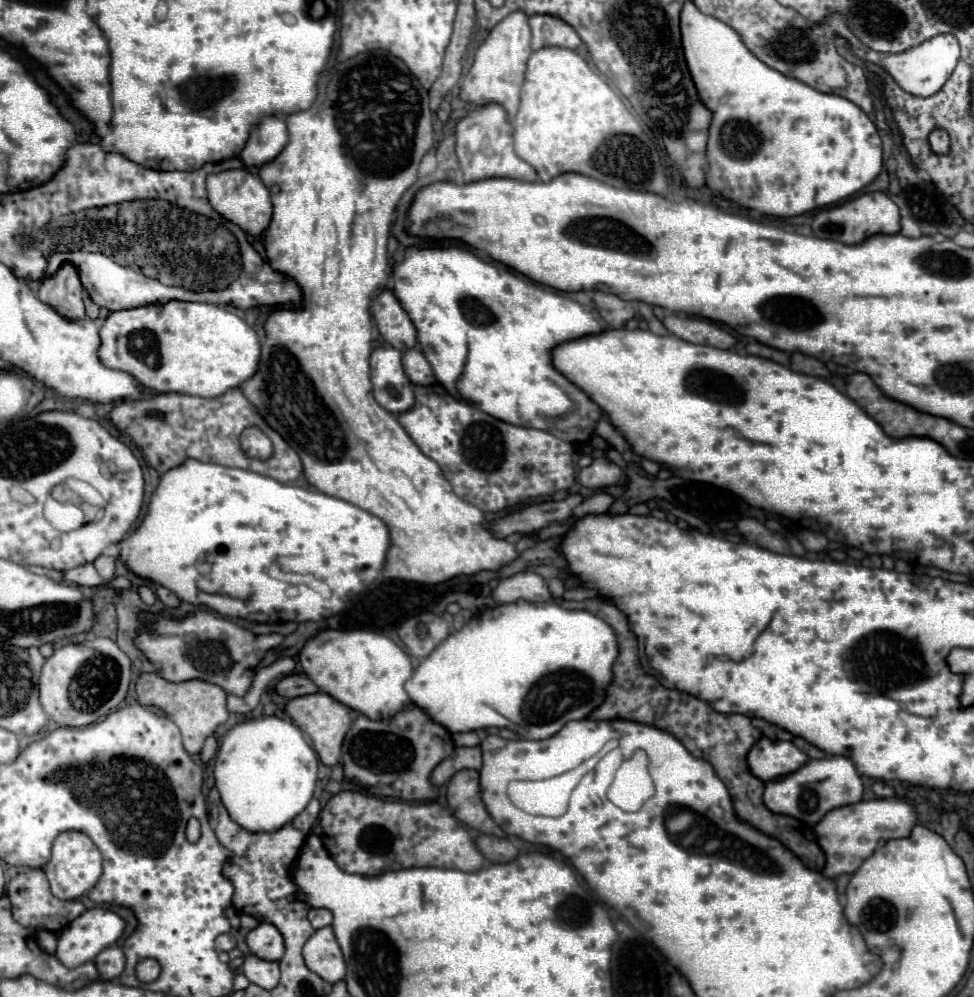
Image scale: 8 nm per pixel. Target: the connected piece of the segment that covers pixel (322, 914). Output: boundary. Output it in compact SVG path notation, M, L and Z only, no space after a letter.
M310 908L308 920L310 920L312 928L318 930L318 928L324 928L324 926L332 924L332 912L326 910L326 908Z

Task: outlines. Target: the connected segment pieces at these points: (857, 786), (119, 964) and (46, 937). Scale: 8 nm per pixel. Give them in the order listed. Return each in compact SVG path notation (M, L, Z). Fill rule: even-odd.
M830 756L830 758L824 758L824 760L810 762L808 768L802 766L800 770L788 774L784 778L768 782L766 790L764 790L764 804L776 814L796 816L804 824L816 826L824 818L826 812L830 812L834 808L840 808L840 806L860 802L862 800L862 790L864 790L862 780L860 780L858 772L854 770L852 760L848 760L844 756ZM820 772L824 774L824 776L820 776L822 780L816 778L816 774L820 774ZM836 772L840 772L840 774L836 776Z
M110 946L96 956L94 964L98 970L98 980L114 980L124 970L124 952L118 946Z
M40 930L40 932L36 932L36 938L38 938L40 946L46 948L46 952L54 952L56 950L56 934L54 932Z

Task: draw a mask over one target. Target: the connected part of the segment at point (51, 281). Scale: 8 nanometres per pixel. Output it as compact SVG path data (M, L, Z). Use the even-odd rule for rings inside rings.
M64 262L56 274L44 278L38 298L60 310L66 318L86 318L82 302L82 284L74 264Z

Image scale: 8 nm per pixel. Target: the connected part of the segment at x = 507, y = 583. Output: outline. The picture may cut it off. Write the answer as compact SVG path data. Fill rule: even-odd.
M518 572L510 578L500 580L498 588L494 590L494 600L500 604L516 602L516 600L528 600L528 602L548 602L552 600L552 594L548 590L548 584L540 574L534 572Z

